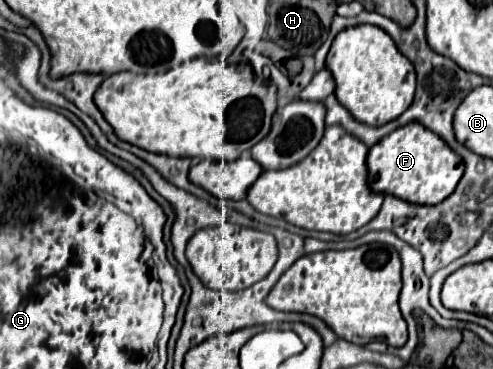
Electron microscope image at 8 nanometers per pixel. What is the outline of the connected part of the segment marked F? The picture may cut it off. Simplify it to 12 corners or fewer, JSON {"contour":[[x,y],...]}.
{"contour":[[412,121],[368,151],[368,183],[436,205],[464,161]]}

